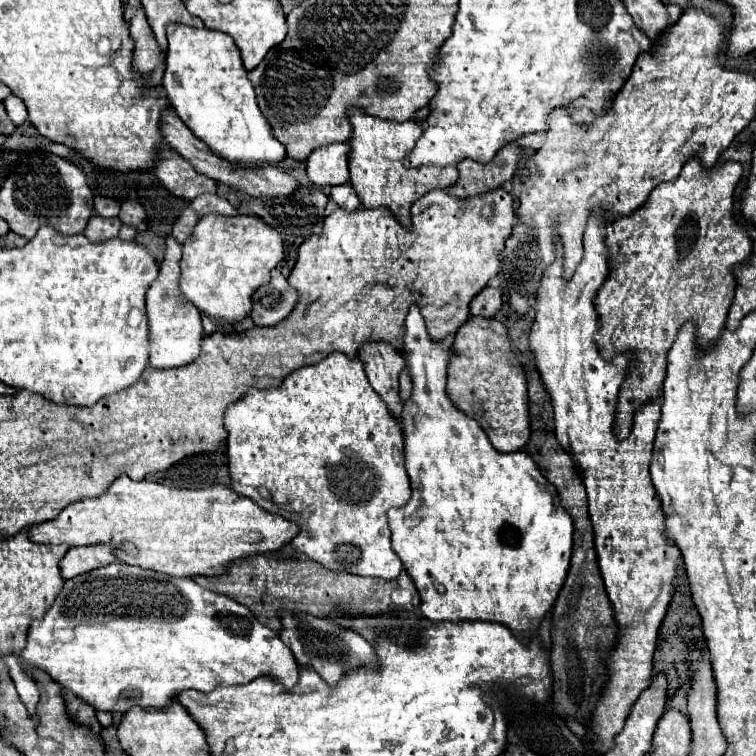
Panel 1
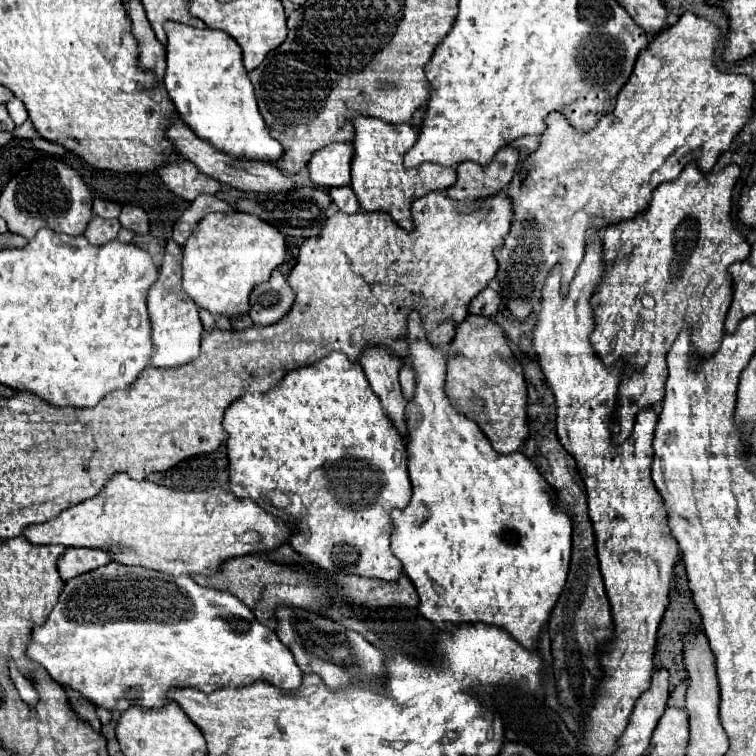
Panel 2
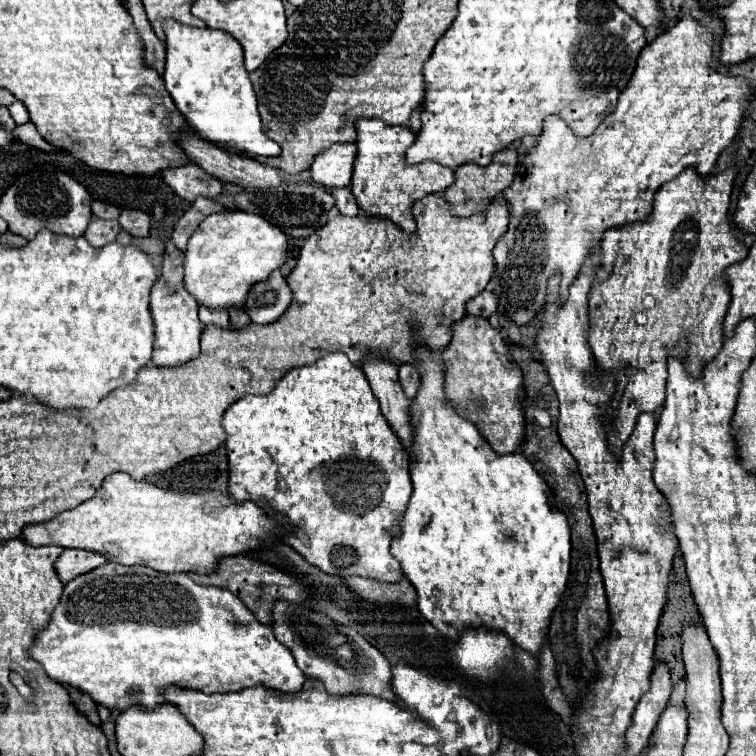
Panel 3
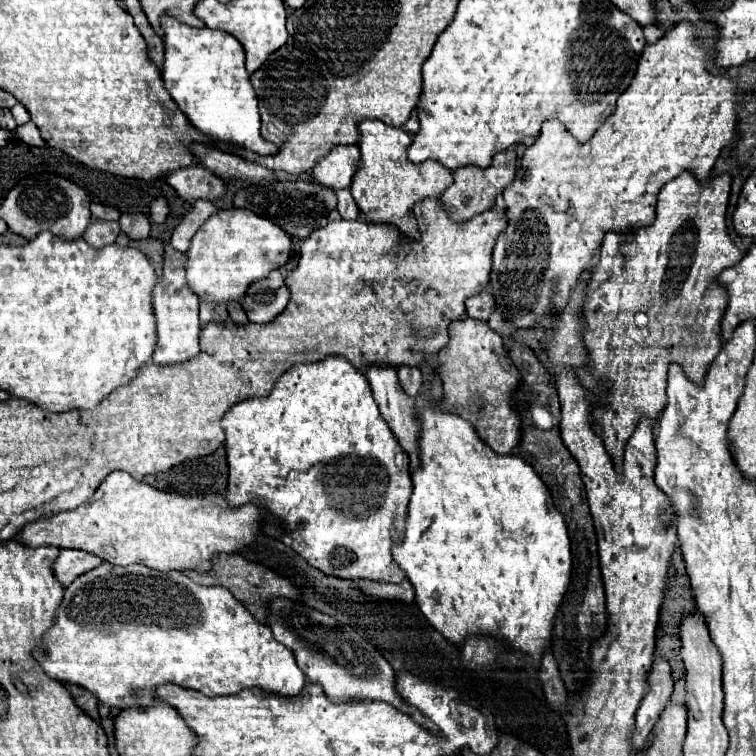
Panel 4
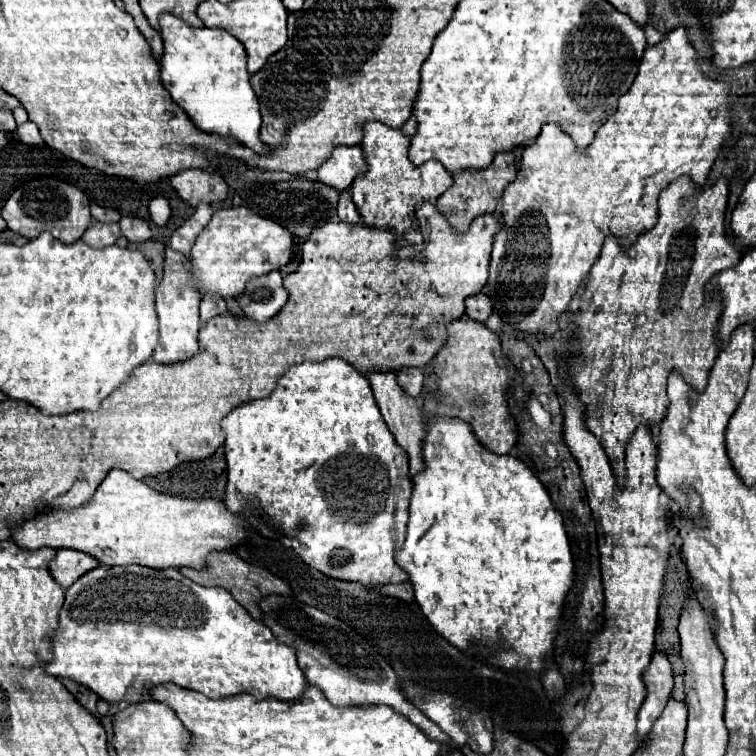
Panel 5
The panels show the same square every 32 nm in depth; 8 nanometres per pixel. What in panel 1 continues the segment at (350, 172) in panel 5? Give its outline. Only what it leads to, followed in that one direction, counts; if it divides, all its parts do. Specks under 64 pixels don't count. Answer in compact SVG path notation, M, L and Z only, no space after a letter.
M328 144L316 148L306 158L306 172L316 186L336 186L350 180L348 176L348 144Z

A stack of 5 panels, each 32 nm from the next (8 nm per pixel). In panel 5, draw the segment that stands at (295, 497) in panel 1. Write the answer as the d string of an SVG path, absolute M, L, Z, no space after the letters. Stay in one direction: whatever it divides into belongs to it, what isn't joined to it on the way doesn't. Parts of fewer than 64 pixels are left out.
M326 358L322 362L302 362L292 368L278 380L276 390L268 398L252 400L246 404L236 406L228 416L222 420L222 432L226 436L224 450L226 450L226 462L228 462L228 484L226 484L226 506L232 512L242 512L246 506L254 508L258 512L258 524L256 530L268 538L276 538L284 546L290 546L300 558L310 564L312 568L324 572L326 576L338 578L338 580L352 580L360 584L400 584L408 580L406 572L394 562L394 550L404 544L406 538L406 522L408 522L408 504L412 494L412 480L408 476L408 456L398 446L394 436L390 434L378 404L374 402L370 382L366 376L362 376L354 366L350 366L342 358Z

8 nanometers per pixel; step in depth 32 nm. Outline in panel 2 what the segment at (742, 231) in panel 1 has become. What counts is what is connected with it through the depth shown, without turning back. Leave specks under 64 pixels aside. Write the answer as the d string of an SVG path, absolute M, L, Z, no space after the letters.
M690 162L676 180L672 182L664 182L660 184L654 194L652 194L652 200L648 204L648 208L644 212L640 212L638 216L630 218L630 220L620 220L616 222L614 226L610 224L606 230L604 230L604 236L602 236L602 242L604 242L604 262L606 262L606 272L604 272L604 278L602 282L598 284L594 296L592 296L592 310L594 310L594 318L596 318L596 330L592 332L592 346L596 350L596 354L602 358L604 364L614 364L620 356L626 360L626 366L624 366L624 380L620 382L620 388L618 388L618 396L616 396L616 414L612 414L612 438L614 442L624 442L630 432L632 432L632 426L634 426L634 418L636 418L636 412L642 410L642 408L648 408L648 406L654 406L656 402L660 402L664 398L664 382L666 382L666 354L668 350L672 348L678 332L686 326L692 328L692 348L696 354L700 356L708 356L712 352L716 352L716 348L720 346L720 340L722 340L722 334L724 334L724 320L726 320L726 314L728 314L728 308L730 308L730 302L732 302L732 280L730 280L730 272L728 268L734 264L734 262L744 262L748 256L750 256L750 244L746 242L746 238L740 234L738 226L734 224L734 220L730 220L730 212L732 212L732 188L736 184L736 180L740 178L740 166L736 164L728 164L724 166L722 170L718 172L702 172L698 168L696 162Z

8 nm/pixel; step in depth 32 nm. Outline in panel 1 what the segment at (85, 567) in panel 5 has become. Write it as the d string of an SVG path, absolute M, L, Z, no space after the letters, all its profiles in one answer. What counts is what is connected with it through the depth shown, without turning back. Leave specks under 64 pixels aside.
M94 544L94 546L76 546L66 552L60 562L62 578L74 578L78 574L102 568L116 562L116 550L112 544Z

